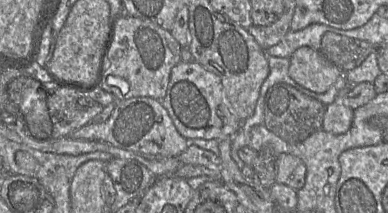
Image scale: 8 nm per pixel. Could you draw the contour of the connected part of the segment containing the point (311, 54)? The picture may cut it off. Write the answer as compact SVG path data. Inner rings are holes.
M307 46L295 50L289 60L289 76L315 93L325 93L343 76L343 72L325 56Z

